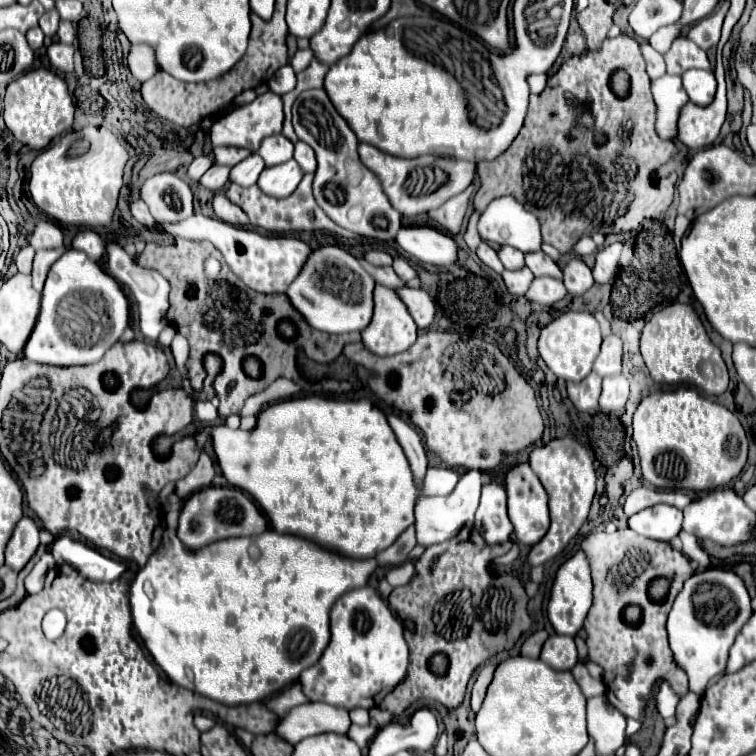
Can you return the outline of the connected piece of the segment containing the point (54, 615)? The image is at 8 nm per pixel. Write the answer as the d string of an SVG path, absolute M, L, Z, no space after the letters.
M51 610L42 621L42 630L46 638L55 640L61 637L67 625L67 618L60 610Z

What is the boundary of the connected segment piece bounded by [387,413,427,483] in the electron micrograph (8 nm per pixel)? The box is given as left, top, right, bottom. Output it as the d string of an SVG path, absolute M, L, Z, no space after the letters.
M387 415L387 421L389 421L389 427L393 429L399 445L403 447L405 455L407 455L407 461L413 469L413 475L417 479L417 483L421 483L425 471L427 471L427 457L425 457L425 447L421 443L421 437L417 435L417 431L405 423L399 415Z

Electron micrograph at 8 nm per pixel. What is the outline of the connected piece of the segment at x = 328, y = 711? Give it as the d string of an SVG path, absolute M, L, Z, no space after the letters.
M305 703L291 709L285 717L281 717L275 727L275 733L295 745L305 737L321 733L347 735L349 727L351 727L349 711L327 703Z

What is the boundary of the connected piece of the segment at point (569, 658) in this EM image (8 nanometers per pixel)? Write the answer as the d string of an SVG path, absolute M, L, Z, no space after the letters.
M551 635L543 645L541 661L545 661L555 671L571 671L579 663L579 655L577 655L573 637Z

